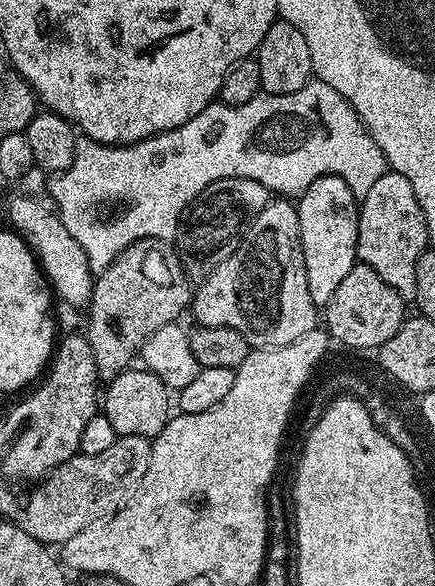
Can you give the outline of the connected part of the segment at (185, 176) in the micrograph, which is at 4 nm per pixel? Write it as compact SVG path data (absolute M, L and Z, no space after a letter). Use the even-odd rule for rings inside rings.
M311 79L307 85L300 87L300 91L292 91L288 95L259 92L242 106L211 103L200 111L200 115L188 119L188 123L155 133L143 141L133 141L130 145L102 145L89 139L79 140L72 163L63 173L49 178L49 200L64 227L68 227L68 235L80 243L91 273L97 275L106 270L129 245L143 241L145 237L173 242L178 236L178 223L192 199L196 199L196 195L200 195L200 191L216 179L256 179L256 183L269 189L271 194L297 199L316 179L336 175L352 187L355 197L361 199L368 195L376 179L387 171L386 156L348 99L344 99L340 91L332 91L328 83ZM109 201L123 201L126 206L111 221L101 221L94 214L94 208Z

